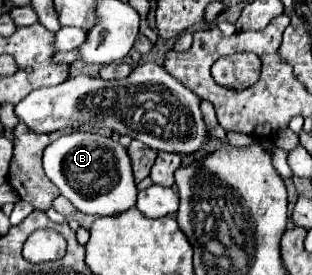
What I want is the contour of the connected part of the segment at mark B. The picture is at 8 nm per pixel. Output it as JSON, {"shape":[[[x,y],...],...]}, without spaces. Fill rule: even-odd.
{"shape":[[[90,131],[62,135],[44,149],[44,173],[84,215],[114,217],[136,205],[138,189],[128,151],[112,137],[102,137]]]}

